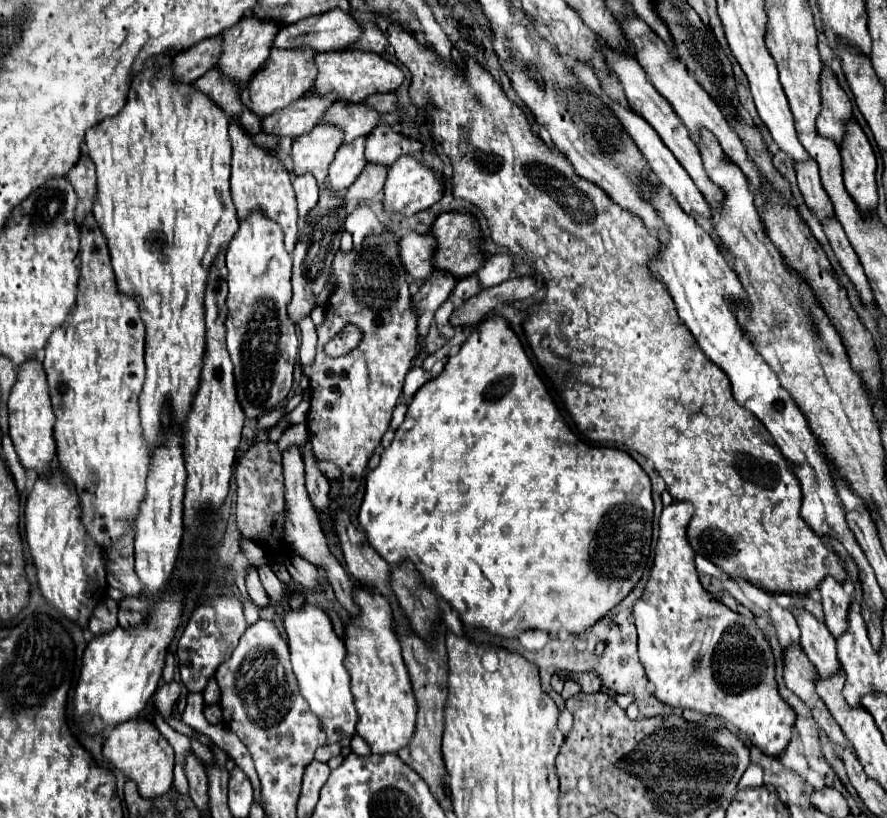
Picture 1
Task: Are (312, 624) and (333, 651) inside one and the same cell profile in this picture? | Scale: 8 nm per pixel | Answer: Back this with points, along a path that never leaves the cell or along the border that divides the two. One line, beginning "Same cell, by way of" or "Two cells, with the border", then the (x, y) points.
Same cell, by way of (325, 634)

